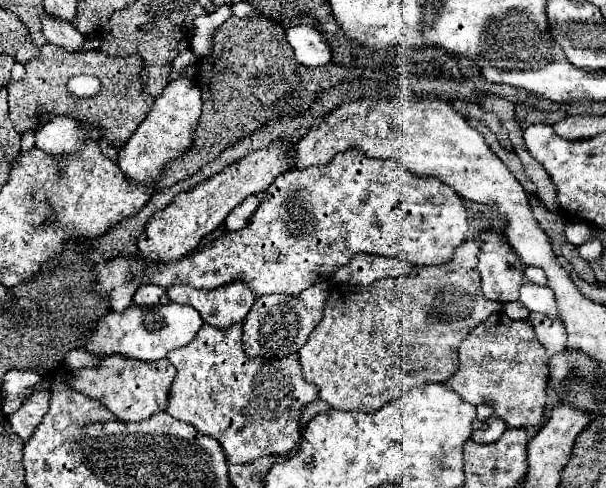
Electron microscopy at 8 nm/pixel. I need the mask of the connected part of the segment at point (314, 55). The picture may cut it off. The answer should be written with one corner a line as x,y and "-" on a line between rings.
298,25
286,30
286,37
296,59
302,65
326,65
332,61
332,51
326,39
310,25

